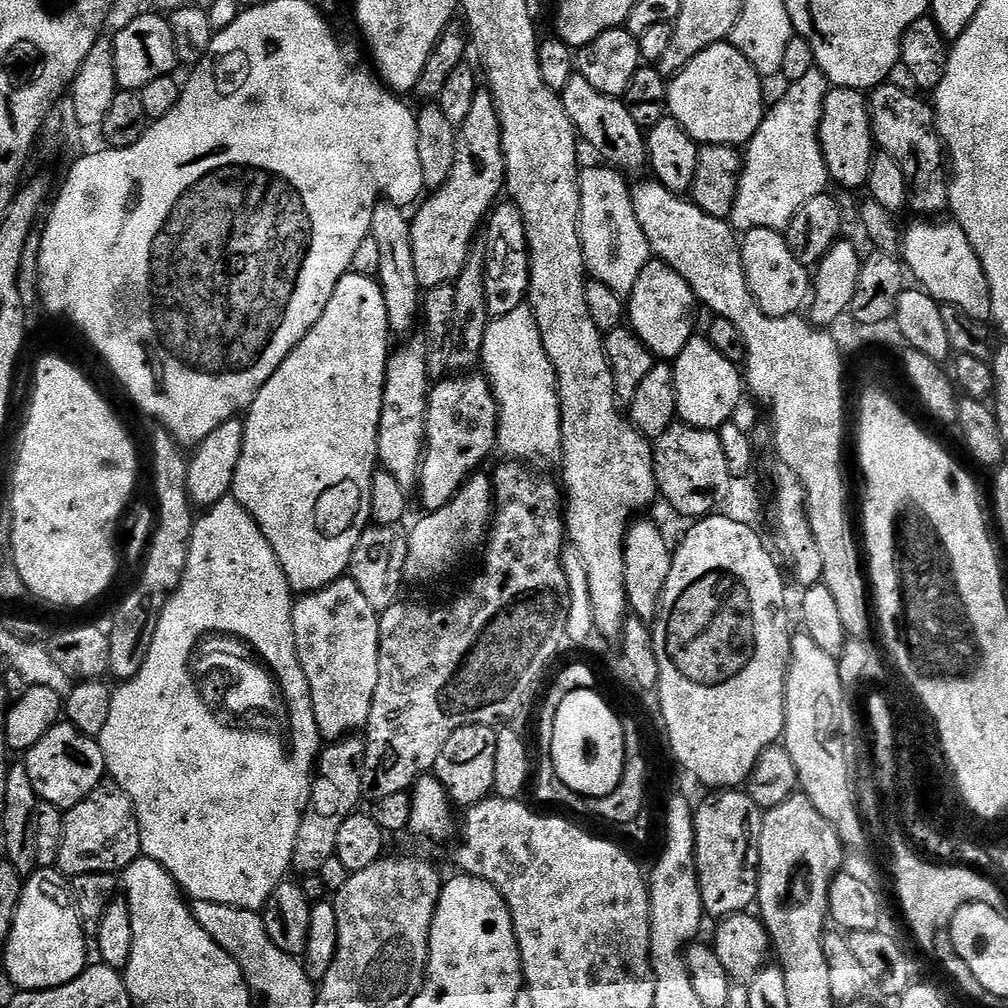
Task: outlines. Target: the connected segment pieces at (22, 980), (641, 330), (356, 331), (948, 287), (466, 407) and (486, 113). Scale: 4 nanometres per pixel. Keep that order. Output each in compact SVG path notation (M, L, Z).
M33 874L24 881L22 898L16 904L14 922L10 930L8 945L2 950L4 956L4 968L8 971L8 976L17 985L17 989L26 992L41 992L47 988L57 988L66 986L66 982L74 982L89 967L88 952L90 956L90 944L84 941L86 929L80 922L80 915L71 903L59 904L52 896L65 895L66 888L56 880L51 880L48 874Z
M653 258L642 274L638 274L632 295L627 297L626 320L636 337L651 350L653 357L672 362L693 339L692 323L696 320L696 308L698 301L686 278L682 278L682 274L666 262Z
M349 271L348 275L338 282L322 318L318 318L318 322L308 331L306 338L302 338L298 347L284 359L282 366L278 366L276 373L261 386L243 417L244 441L242 454L238 458L238 470L234 474L231 495L252 515L254 522L262 530L266 542L270 542L270 550L274 550L293 593L316 592L319 588L341 579L348 572L348 563L352 561L352 551L354 546L358 546L358 538L364 533L364 529L369 527L372 515L370 482L372 475L378 470L376 459L378 422L384 405L384 375L390 355L388 336L390 337L390 329L386 318L386 298L382 298L379 283L371 276L360 276L354 271Z
M916 222L902 236L902 260L917 285L929 296L941 304L953 304L958 310L966 310L970 318L984 322L991 317L992 299L990 286L986 278L986 270L982 270L982 262L978 254L974 254L974 246L970 246L970 238L955 222Z
M456 374L453 380L440 380L428 393L428 413L425 414L424 458L420 461L418 493L425 513L442 510L446 502L456 497L456 491L488 455L496 443L498 409L496 396L488 377L483 374Z
M480 90L470 105L470 114L466 114L466 122L459 124L456 129L454 163L444 185L435 189L415 209L416 217L413 215L410 220L414 270L418 274L421 289L427 290L455 281L468 260L468 253L473 251L472 239L475 236L477 239L490 209L497 203L496 195L499 192L501 195L505 188L504 147L496 101L491 92Z

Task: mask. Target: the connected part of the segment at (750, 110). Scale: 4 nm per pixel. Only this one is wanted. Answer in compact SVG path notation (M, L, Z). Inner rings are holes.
M731 42L715 44L702 50L698 58L694 58L678 75L671 77L668 85L668 111L697 145L744 146L758 130L766 111L764 88L760 84L763 84L762 77L754 70L754 66L750 66L750 62L746 62L746 58Z

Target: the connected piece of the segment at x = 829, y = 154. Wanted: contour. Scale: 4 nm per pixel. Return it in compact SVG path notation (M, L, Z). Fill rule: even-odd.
M829 87L820 119L820 145L828 179L833 185L860 189L867 185L874 155L874 141L868 101L861 89Z

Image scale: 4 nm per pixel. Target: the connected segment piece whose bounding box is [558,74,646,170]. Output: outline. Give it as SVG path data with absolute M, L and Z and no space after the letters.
M574 74L566 86L558 93L562 106L576 128L576 135L584 140L607 162L617 170L628 168L644 168L646 164L646 136L630 118L630 110L626 110L623 99L602 94L602 90L594 90L586 78Z

